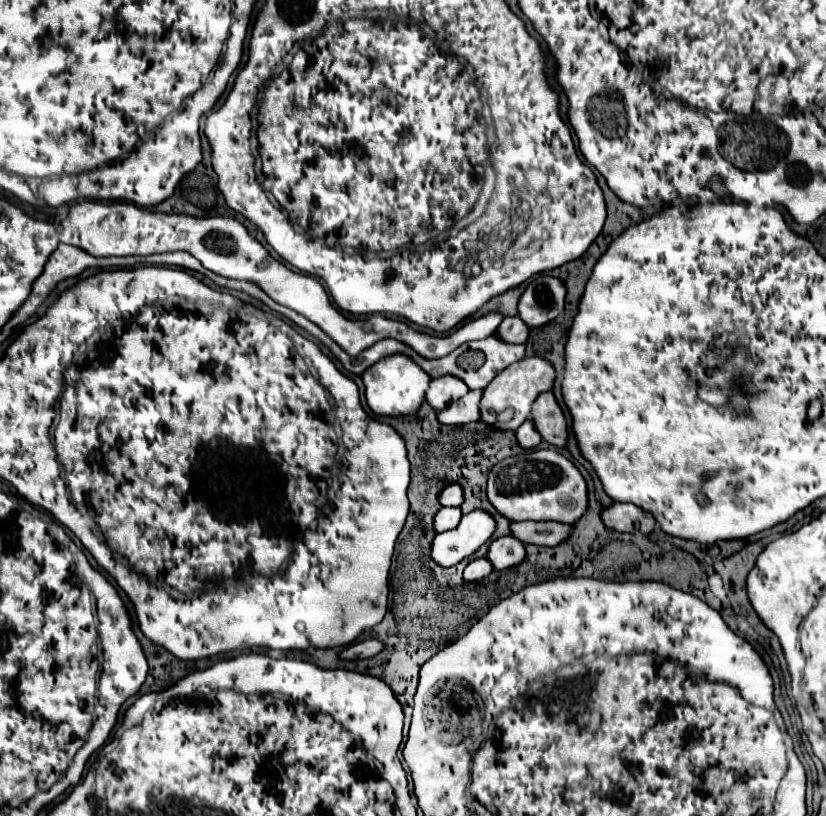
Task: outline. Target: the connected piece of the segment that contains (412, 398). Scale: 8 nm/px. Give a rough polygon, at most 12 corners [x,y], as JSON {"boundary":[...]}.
{"boundary":[[404,354],[366,368],[366,402],[380,416],[408,416],[430,376]]}

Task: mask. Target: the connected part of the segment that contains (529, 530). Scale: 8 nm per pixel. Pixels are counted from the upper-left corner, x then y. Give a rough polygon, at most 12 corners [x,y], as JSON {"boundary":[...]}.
{"boundary":[[512,522],[524,544],[558,546],[574,526],[560,522]]}

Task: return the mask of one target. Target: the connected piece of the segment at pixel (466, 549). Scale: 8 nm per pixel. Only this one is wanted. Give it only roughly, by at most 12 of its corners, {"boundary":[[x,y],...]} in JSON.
{"boundary":[[490,512],[464,514],[454,530],[436,534],[432,558],[454,566],[496,530]]}

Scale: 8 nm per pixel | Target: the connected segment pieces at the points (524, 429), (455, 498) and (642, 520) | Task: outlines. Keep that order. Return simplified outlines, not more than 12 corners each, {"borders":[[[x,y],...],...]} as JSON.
{"borders":[[[530,418],[516,430],[522,448],[536,448],[542,442]],[[448,484],[440,492],[442,506],[460,506],[464,492],[460,484]],[[614,502],[602,512],[608,528],[650,534],[656,526],[636,504]]]}

